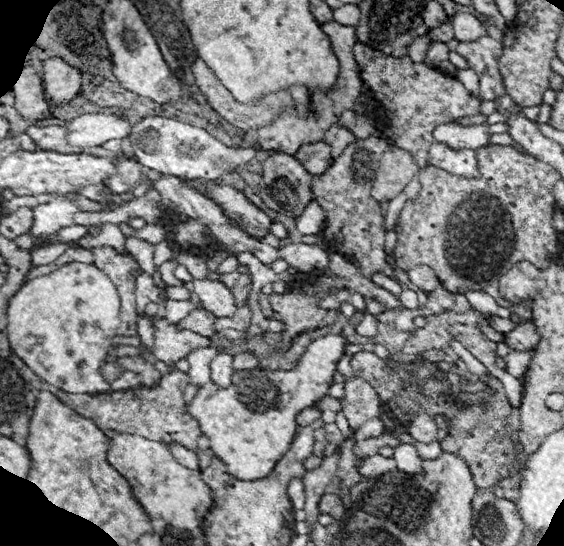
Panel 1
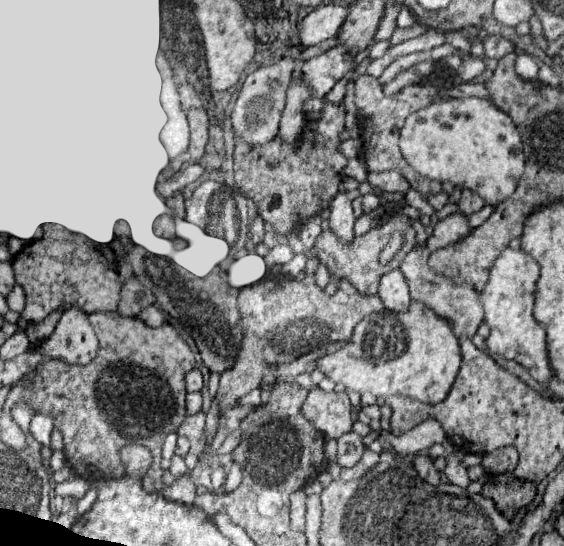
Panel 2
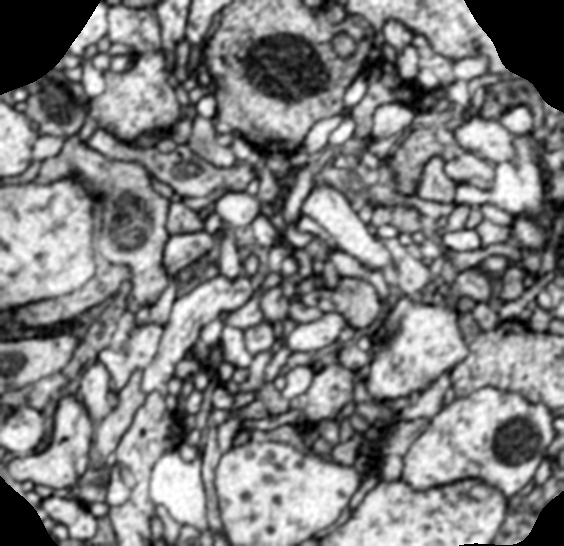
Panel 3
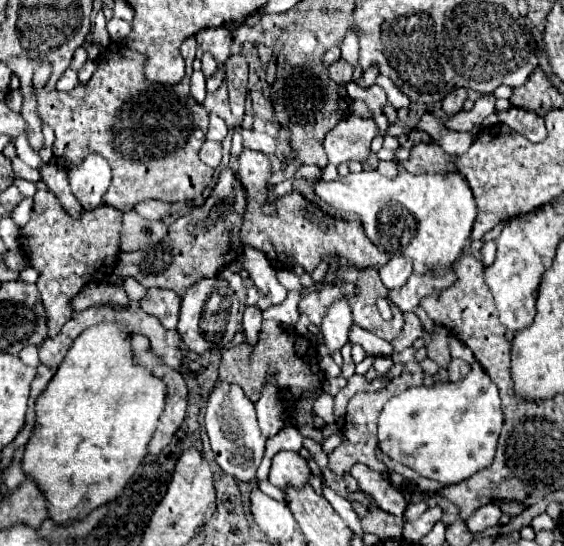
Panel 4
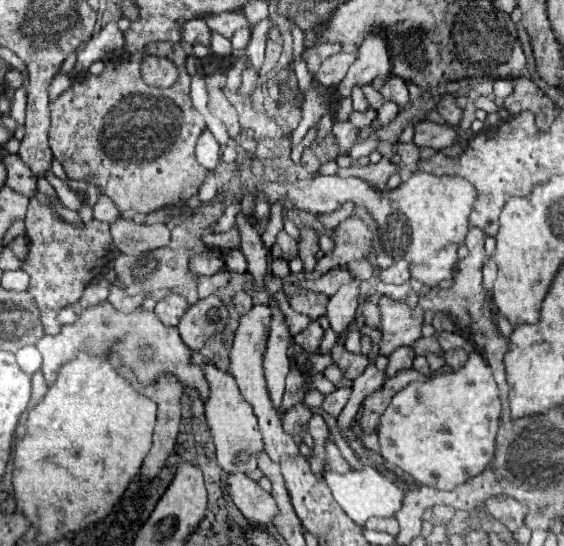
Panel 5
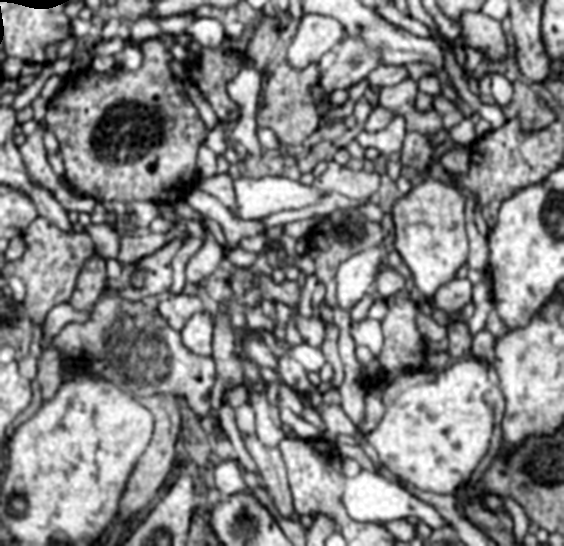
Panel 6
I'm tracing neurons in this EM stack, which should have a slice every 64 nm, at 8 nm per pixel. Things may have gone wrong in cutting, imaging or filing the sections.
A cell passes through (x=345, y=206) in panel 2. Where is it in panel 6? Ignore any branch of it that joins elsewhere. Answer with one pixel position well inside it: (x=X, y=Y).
(x=357, y=274)

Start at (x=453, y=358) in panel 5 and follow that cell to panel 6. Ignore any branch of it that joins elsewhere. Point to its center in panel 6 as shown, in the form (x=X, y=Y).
(x=459, y=334)

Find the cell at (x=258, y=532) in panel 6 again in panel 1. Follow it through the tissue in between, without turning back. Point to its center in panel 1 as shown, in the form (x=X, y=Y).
(x=28, y=89)

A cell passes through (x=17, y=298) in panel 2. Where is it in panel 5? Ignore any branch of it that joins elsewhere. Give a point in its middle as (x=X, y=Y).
(x=18, y=228)

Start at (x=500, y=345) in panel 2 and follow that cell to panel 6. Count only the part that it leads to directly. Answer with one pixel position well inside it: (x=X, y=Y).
(x=546, y=233)

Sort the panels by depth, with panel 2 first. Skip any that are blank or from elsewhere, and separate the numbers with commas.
2, 4, 1, 5, 3, 6

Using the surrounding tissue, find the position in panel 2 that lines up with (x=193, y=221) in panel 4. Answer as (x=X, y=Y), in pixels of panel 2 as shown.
(x=185, y=310)

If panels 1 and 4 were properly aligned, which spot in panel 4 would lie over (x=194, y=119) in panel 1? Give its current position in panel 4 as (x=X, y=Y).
(x=200, y=430)

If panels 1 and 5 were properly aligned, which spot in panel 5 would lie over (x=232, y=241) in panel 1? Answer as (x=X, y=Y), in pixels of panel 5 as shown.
(x=282, y=333)

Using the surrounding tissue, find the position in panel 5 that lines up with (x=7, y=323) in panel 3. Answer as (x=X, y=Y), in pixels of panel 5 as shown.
(x=131, y=508)

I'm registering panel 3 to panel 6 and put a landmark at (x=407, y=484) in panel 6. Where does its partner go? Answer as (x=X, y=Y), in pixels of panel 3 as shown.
(x=213, y=508)

